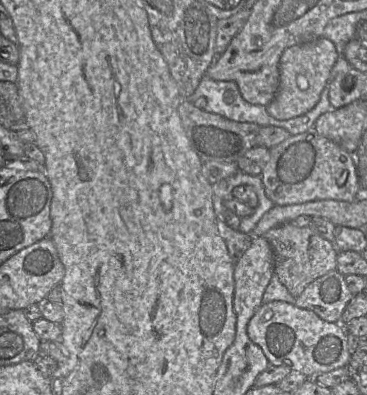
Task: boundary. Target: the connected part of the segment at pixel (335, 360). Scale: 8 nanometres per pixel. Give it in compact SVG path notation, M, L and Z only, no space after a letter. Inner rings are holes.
M285 301L263 303L250 319L247 333L261 347L271 365L288 366L308 379L347 366L351 357L344 325L327 322L314 311Z

